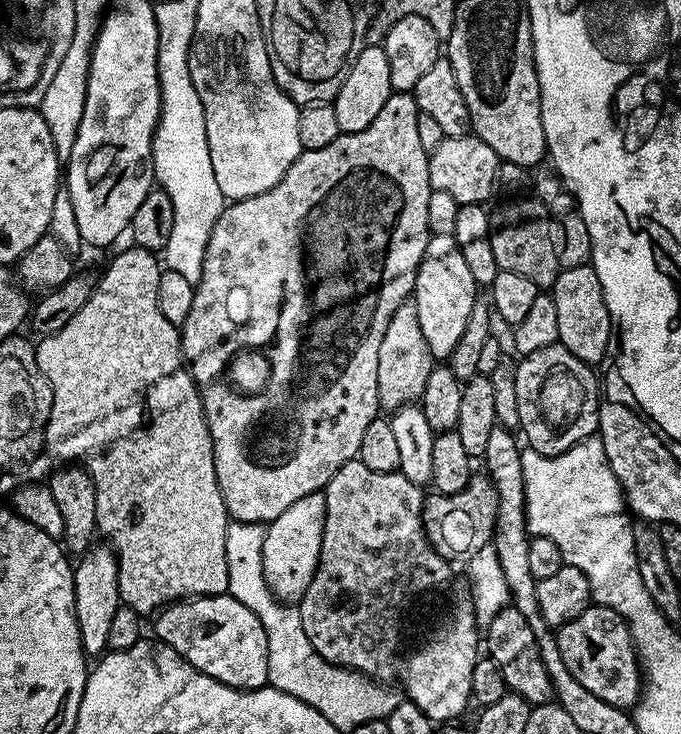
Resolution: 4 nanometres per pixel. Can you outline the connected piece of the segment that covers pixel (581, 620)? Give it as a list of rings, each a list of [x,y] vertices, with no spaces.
[[[590,606],[578,618],[566,622],[556,632],[558,650],[562,650],[562,662],[566,662],[566,670],[590,690],[590,694],[598,694],[602,702],[610,702],[610,706],[628,710],[640,699],[642,691],[642,665],[636,658],[636,647],[632,641],[632,635],[628,629],[628,623],[624,621],[614,610],[599,606]]]

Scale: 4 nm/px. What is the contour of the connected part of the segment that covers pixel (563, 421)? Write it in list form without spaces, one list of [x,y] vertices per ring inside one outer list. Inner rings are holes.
[[[560,343],[551,344],[542,350],[534,350],[529,356],[523,357],[516,365],[519,431],[524,431],[527,447],[543,456],[557,456],[570,450],[587,436],[597,435],[600,427],[600,402],[602,384],[589,365],[583,364],[570,350]]]

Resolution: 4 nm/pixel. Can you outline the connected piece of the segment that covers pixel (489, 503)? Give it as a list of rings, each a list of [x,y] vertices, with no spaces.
[[[487,474],[473,475],[467,486],[458,490],[458,494],[447,496],[436,492],[425,495],[420,517],[430,546],[434,546],[442,559],[449,562],[460,559],[463,561],[476,556],[478,550],[493,543],[498,518],[498,490],[494,490],[492,480]]]

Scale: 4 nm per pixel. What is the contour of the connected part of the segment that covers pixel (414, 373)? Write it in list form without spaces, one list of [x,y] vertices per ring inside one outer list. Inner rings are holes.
[[[405,302],[394,310],[394,318],[390,318],[390,326],[386,326],[386,334],[378,350],[378,398],[381,409],[391,414],[405,404],[416,404],[426,390],[426,378],[430,378],[433,367],[434,357],[430,354],[430,346],[426,346],[426,338],[422,338],[415,303]]]

